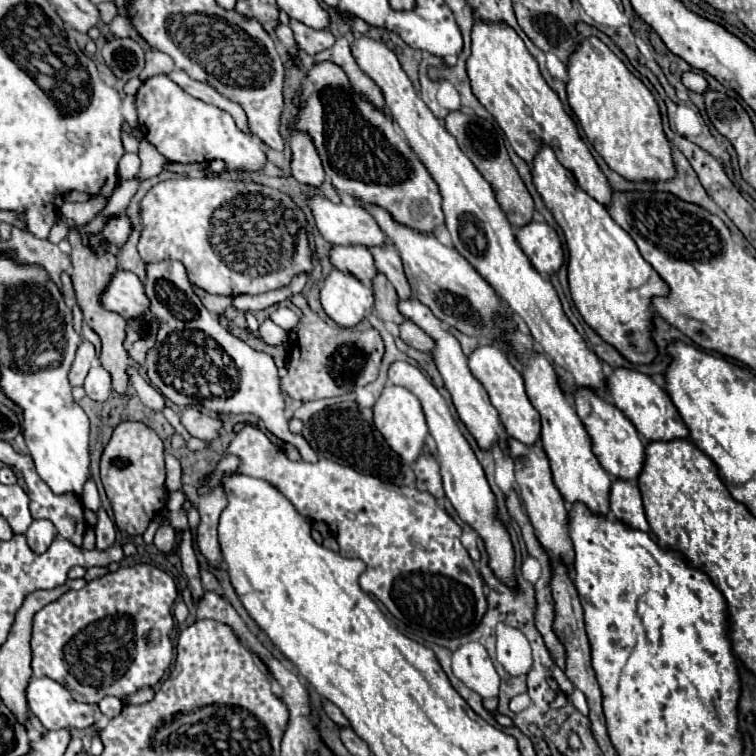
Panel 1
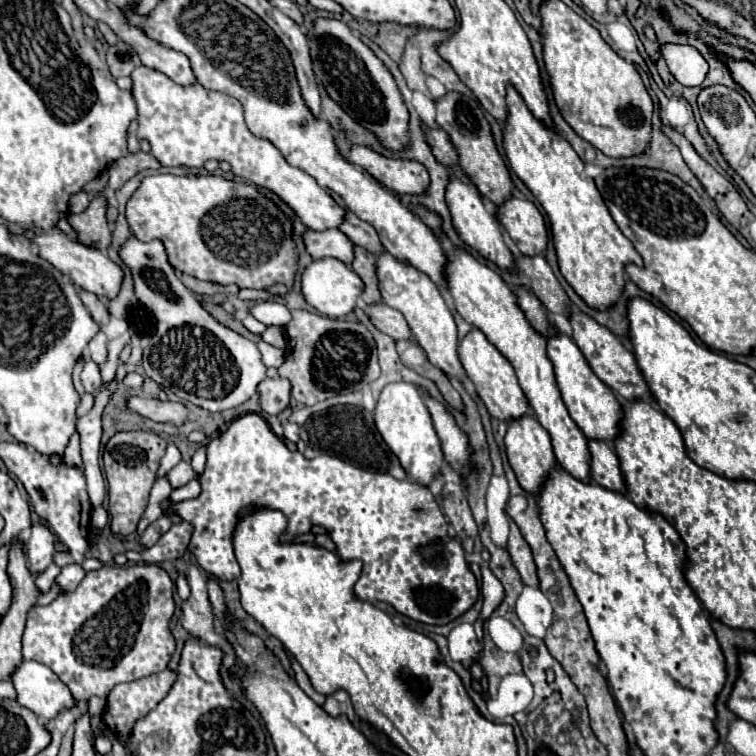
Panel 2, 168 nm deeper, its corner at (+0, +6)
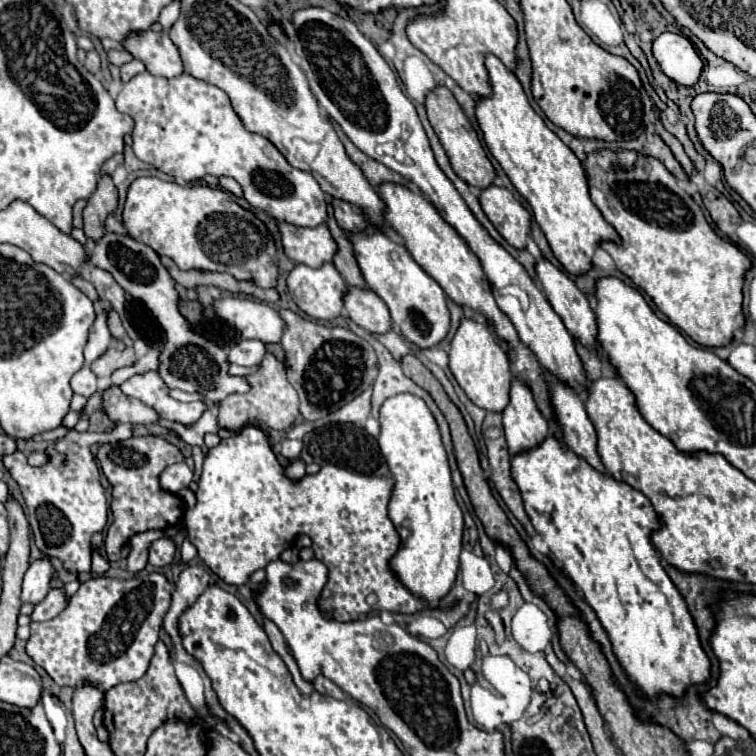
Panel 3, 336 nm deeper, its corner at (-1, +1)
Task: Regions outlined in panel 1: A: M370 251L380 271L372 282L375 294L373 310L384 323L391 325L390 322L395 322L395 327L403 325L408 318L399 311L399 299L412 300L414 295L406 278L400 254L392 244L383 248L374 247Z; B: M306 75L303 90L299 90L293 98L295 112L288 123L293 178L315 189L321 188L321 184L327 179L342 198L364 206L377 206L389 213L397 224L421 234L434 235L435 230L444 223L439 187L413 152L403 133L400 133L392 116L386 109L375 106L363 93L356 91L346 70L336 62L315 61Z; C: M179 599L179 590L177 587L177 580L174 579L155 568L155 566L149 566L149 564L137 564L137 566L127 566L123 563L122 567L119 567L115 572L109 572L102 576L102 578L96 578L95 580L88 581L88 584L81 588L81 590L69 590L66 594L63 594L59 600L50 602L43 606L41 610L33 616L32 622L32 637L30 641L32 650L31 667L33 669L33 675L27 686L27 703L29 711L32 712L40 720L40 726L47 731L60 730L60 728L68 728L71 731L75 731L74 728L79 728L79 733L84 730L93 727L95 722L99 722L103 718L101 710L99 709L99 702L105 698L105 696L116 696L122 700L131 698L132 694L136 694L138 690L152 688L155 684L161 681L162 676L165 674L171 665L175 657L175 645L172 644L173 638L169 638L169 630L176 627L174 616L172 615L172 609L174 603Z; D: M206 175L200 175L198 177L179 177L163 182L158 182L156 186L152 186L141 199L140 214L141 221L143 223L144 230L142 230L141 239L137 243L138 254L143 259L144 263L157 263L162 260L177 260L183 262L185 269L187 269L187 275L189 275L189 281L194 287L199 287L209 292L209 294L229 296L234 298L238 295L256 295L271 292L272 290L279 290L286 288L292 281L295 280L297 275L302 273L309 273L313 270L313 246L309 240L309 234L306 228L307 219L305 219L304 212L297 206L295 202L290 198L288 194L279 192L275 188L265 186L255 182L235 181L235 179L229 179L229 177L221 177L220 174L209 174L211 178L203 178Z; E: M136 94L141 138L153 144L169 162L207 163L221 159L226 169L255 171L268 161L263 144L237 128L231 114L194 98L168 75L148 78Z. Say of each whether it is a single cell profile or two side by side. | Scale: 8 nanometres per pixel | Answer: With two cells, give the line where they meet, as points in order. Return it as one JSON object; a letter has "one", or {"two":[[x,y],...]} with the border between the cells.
{"A":{"two":[[380,273],[385,276],[399,298]]},"B":{"two":[[291,132],[298,130],[310,138],[326,178]]},"C":{"two":[[32,677],[50,677],[58,681],[78,701],[96,704]]},"D":"one","E":"one"}

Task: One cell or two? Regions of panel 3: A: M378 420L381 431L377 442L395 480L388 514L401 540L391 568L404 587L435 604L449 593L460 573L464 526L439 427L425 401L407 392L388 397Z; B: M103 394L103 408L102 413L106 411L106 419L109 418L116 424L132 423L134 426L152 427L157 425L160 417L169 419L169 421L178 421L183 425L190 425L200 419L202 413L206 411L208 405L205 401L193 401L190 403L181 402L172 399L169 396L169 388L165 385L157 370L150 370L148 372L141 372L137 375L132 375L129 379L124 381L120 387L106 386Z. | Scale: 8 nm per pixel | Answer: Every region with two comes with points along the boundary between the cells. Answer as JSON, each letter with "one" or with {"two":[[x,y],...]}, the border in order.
{"A":"one","B":{"two":[[118,388],[126,394],[139,398],[148,404],[159,417]]}}

